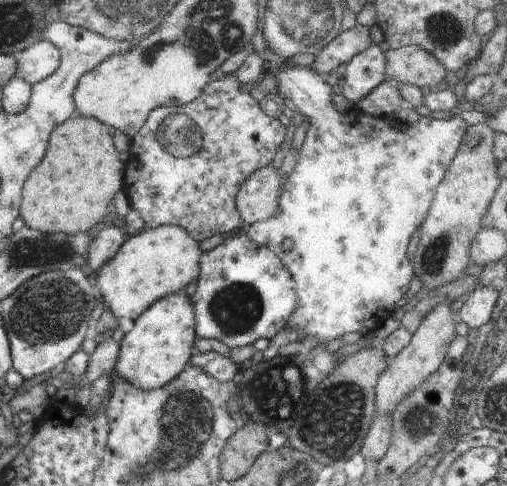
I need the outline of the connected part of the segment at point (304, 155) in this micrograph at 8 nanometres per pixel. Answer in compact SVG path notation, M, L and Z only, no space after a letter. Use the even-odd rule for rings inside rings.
M268 46L266 52L264 52L264 58L266 59L264 61L267 65L266 68L276 71L279 94L282 94L284 99L293 103L296 111L310 122L310 127L306 132L306 139L302 144L302 148L300 148L298 163L294 166L292 173L288 175L288 180L286 180L279 197L279 214L266 221L253 223L243 232L251 242L262 244L265 248L274 252L275 256L287 269L294 284L296 284L297 305L287 321L286 328L297 331L298 334L301 331L306 336L313 336L318 339L320 346L326 345L334 339L340 339L345 334L354 332L358 332L362 336L371 334L380 329L387 319L392 316L396 302L406 295L408 284L410 284L410 280L414 276L412 264L410 264L410 260L406 256L406 246L410 242L410 236L414 234L414 228L418 228L424 222L428 206L430 206L430 202L434 198L436 187L444 180L446 169L450 166L458 152L458 148L460 148L462 139L466 134L467 124L458 114L454 114L448 119L434 119L430 116L423 116L418 121L410 124L403 124L401 121L394 121L386 117L369 116L355 107L346 114L340 114L335 110L331 102L331 96L333 95L331 86L310 67L288 66L288 59L273 52L272 49L268 49Z

